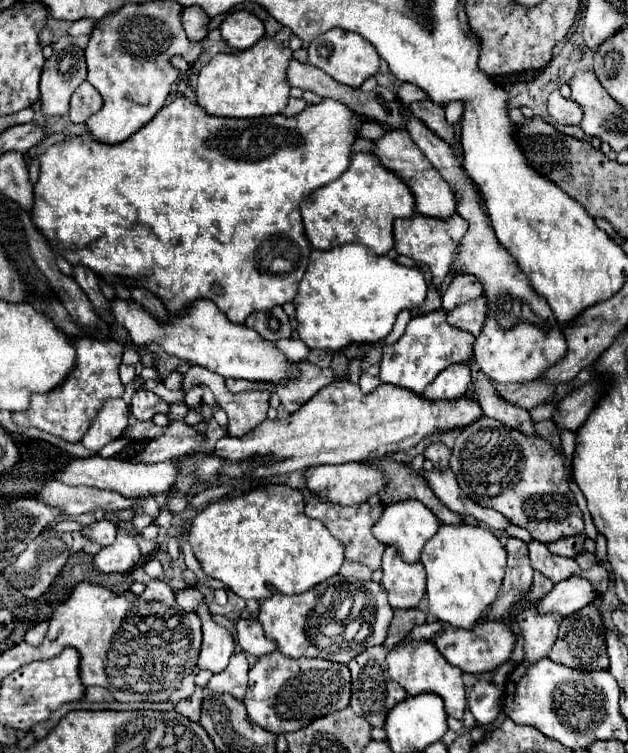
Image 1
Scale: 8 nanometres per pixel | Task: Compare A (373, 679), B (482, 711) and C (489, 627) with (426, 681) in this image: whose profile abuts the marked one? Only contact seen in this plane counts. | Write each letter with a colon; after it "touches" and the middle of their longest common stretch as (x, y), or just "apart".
A: touches (393, 679)
B: touches (466, 700)
C: touches (445, 657)

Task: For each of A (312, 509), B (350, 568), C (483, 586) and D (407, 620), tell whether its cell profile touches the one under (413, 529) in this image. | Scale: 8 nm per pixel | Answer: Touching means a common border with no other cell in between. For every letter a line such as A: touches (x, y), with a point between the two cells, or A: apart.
A: touches (374, 523)
B: apart
C: touches (426, 541)
D: apart

